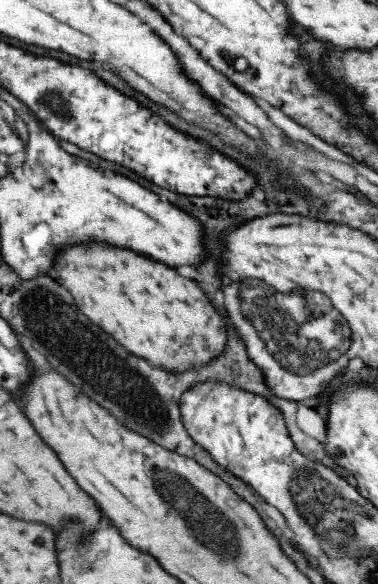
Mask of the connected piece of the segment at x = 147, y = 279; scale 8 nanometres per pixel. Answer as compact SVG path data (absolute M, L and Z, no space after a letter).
M80 244L62 250L56 256L53 268L60 278L58 283L70 292L80 312L92 324L100 326L116 344L152 366L160 366L166 372L184 372L210 363L224 351L227 330L220 314L210 306L208 298L194 282L180 278L164 264L146 260L130 250L110 250L106 244Z

